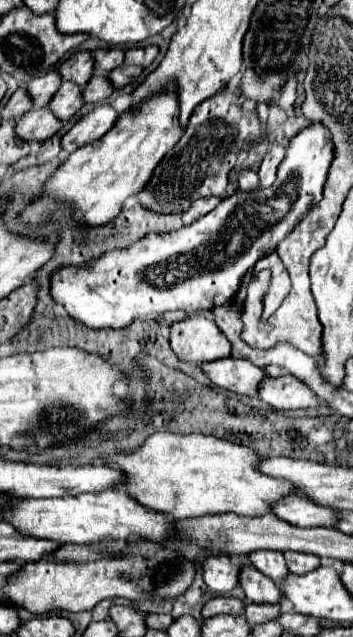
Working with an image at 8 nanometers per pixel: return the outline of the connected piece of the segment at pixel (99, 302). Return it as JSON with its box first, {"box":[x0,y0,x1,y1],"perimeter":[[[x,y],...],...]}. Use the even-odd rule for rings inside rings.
{"box":[51,124,333,328],"perimeter":[[[311,124],[291,138],[287,146],[287,156],[279,166],[277,180],[269,188],[257,190],[235,190],[231,196],[221,200],[215,210],[175,232],[147,234],[135,244],[111,250],[101,254],[95,260],[89,260],[81,266],[59,266],[51,274],[51,298],[55,304],[61,304],[67,314],[89,326],[89,328],[127,328],[135,318],[143,314],[161,314],[167,310],[185,310],[211,312],[217,306],[233,302],[243,276],[261,260],[265,254],[271,254],[277,244],[295,228],[295,224],[321,200],[323,184],[327,180],[327,170],[333,160],[333,142],[331,134],[321,124]]]}

